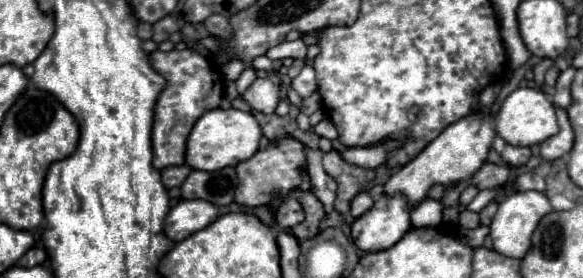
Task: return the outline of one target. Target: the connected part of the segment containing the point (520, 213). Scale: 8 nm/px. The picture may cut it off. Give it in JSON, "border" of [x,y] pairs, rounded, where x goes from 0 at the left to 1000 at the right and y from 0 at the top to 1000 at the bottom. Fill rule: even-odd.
{"border":[[[883,691],[883,698],[863,712],[856,727],[856,755],[839,813],[849,906],[873,921],[873,928],[897,928],[911,885],[911,842],[914,842],[918,813],[945,755],[949,748],[942,734],[942,712],[931,691]]]}

